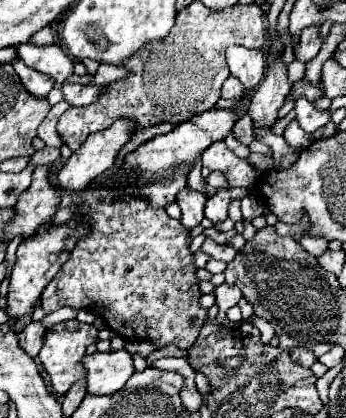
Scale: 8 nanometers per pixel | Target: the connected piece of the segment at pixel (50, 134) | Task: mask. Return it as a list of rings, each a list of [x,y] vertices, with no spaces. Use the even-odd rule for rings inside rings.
[[[64,100],[58,102],[56,106],[52,106],[50,114],[48,114],[46,120],[40,124],[38,136],[40,136],[48,146],[54,146],[54,148],[60,148],[60,146],[62,146],[62,140],[60,140],[60,136],[58,136],[58,132],[56,132],[56,120],[58,120],[60,114],[64,114],[68,108],[70,108],[68,102],[64,102]]]

